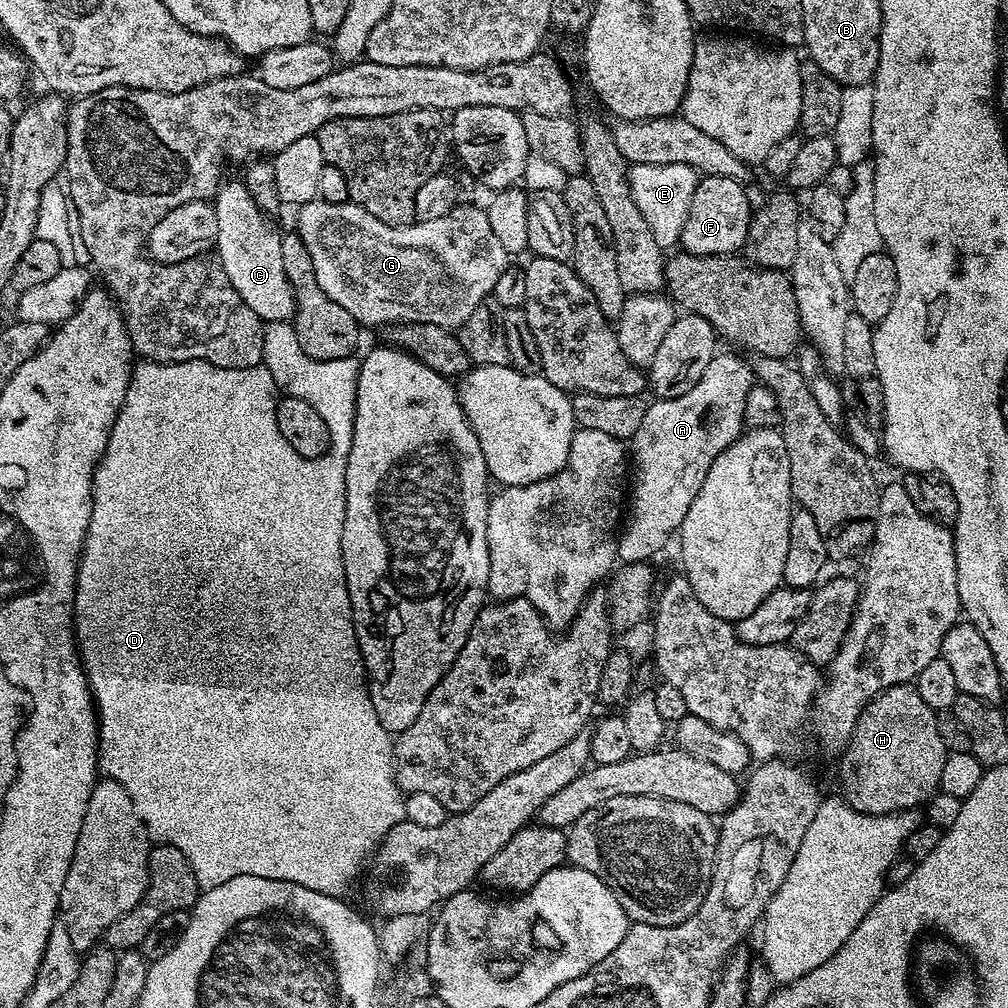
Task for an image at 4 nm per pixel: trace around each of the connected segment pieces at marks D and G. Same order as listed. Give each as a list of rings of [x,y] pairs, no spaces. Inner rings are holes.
[[[187,360],[187,361],[186,361],[186,362],[178,362],[178,363],[177,363],[177,364],[154,364],[154,363],[151,363],[151,362],[140,362],[140,363],[137,363],[137,364],[136,364],[136,365],[135,365],[135,367],[133,367],[133,369],[132,369],[132,377],[131,377],[131,378],[130,378],[130,382],[129,382],[129,383],[128,383],[128,389],[127,389],[127,390],[126,390],[126,398],[125,398],[125,399],[124,399],[124,405],[123,405],[123,406],[122,406],[122,410],[121,410],[121,411],[120,411],[120,413],[119,413],[119,414],[118,414],[118,418],[117,418],[117,419],[116,419],[116,421],[115,421],[115,422],[114,422],[114,426],[113,426],[113,427],[112,427],[112,433],[111,433],[111,434],[110,434],[110,438],[109,438],[109,439],[108,439],[108,445],[107,445],[107,446],[106,446],[106,450],[105,450],[105,451],[104,451],[104,453],[103,453],[103,454],[102,454],[102,455],[100,455],[100,463],[99,463],[99,464],[97,464],[97,465],[96,465],[96,472],[95,472],[95,474],[94,474],[94,475],[93,475],[93,476],[92,476],[92,517],[91,517],[91,518],[90,518],[90,526],[89,526],[89,527],[88,527],[88,537],[86,537],[86,539],[84,539],[84,549],[83,549],[83,550],[82,550],[82,554],[81,554],[81,555],[80,555],[80,569],[79,569],[79,570],[78,570],[78,574],[77,574],[77,575],[76,575],[76,611],[75,611],[75,613],[74,613],[74,627],[75,627],[75,630],[76,630],[76,642],[77,642],[77,645],[78,645],[78,647],[79,647],[79,650],[80,650],[80,663],[81,663],[81,664],[83,664],[83,666],[84,666],[84,673],[85,673],[85,674],[86,674],[86,675],[88,675],[88,689],[89,689],[89,690],[90,690],[90,691],[91,691],[91,692],[92,692],[92,702],[93,702],[93,705],[94,705],[94,707],[95,707],[95,709],[96,709],[96,718],[97,718],[97,721],[98,721],[98,723],[99,723],[99,725],[100,725],[100,743],[99,743],[99,745],[98,745],[98,768],[99,768],[99,771],[100,771],[100,772],[101,772],[101,773],[103,773],[103,775],[104,775],[104,776],[105,776],[105,777],[107,777],[107,779],[110,779],[110,780],[116,780],[116,781],[117,781],[117,782],[118,782],[118,783],[120,783],[120,784],[121,784],[121,786],[123,786],[123,787],[124,787],[124,789],[125,789],[125,790],[126,790],[126,794],[130,794],[130,802],[134,802],[134,810],[138,810],[138,814],[139,814],[139,815],[140,815],[140,817],[141,817],[141,818],[142,818],[142,822],[143,822],[143,823],[144,823],[144,825],[145,825],[145,826],[146,826],[146,827],[148,827],[148,835],[149,835],[149,837],[151,837],[151,839],[152,839],[152,840],[153,840],[153,841],[156,841],[156,842],[159,842],[159,843],[161,843],[161,844],[169,844],[169,845],[170,845],[170,846],[174,846],[174,847],[175,847],[175,848],[177,848],[177,849],[178,849],[178,850],[182,850],[182,854],[186,854],[186,862],[190,862],[190,866],[191,866],[191,867],[192,867],[192,869],[193,869],[193,870],[194,870],[194,874],[195,874],[195,875],[196,875],[196,877],[197,877],[197,878],[198,878],[198,886],[199,886],[199,887],[200,887],[200,889],[202,889],[202,890],[203,890],[203,889],[205,889],[205,888],[213,888],[213,887],[214,887],[214,886],[222,886],[222,882],[230,882],[230,878],[238,878],[238,877],[239,877],[239,876],[241,876],[241,875],[242,875],[242,874],[254,874],[254,878],[274,878],[274,879],[275,879],[275,880],[281,880],[281,881],[282,881],[282,882],[294,882],[294,883],[295,883],[295,884],[297,884],[297,885],[298,885],[298,886],[306,886],[306,887],[307,887],[307,888],[309,888],[309,889],[310,889],[310,890],[318,890],[318,891],[319,891],[319,892],[321,892],[321,893],[322,893],[322,894],[326,894],[326,895],[327,895],[327,896],[339,896],[339,897],[343,897],[343,896],[344,896],[344,895],[345,895],[345,893],[344,893],[344,891],[346,891],[346,890],[347,890],[347,888],[348,888],[348,887],[350,887],[350,886],[351,886],[351,884],[352,884],[352,883],[354,883],[354,882],[355,882],[355,880],[356,880],[356,875],[358,875],[358,874],[359,874],[359,872],[360,872],[360,867],[362,867],[362,866],[363,866],[363,864],[364,864],[364,867],[365,867],[365,865],[367,865],[367,864],[368,864],[368,863],[369,863],[369,860],[370,860],[370,857],[371,857],[371,856],[372,856],[372,855],[373,855],[373,853],[375,853],[375,851],[376,851],[376,845],[377,845],[377,844],[379,844],[379,843],[380,843],[380,841],[381,841],[381,840],[383,840],[383,839],[384,839],[384,835],[386,835],[386,833],[387,833],[387,832],[388,832],[388,831],[390,831],[390,829],[392,829],[392,828],[393,828],[393,827],[394,827],[394,826],[398,826],[398,825],[399,825],[399,824],[401,824],[401,823],[402,823],[402,822],[403,822],[403,820],[404,820],[404,819],[405,819],[405,818],[404,818],[404,798],[405,798],[405,793],[403,793],[403,792],[401,792],[401,790],[400,790],[400,787],[399,787],[399,786],[398,786],[398,785],[396,785],[396,767],[395,767],[395,766],[394,766],[394,758],[393,758],[393,757],[392,757],[392,754],[393,754],[393,751],[394,751],[394,736],[393,736],[393,733],[391,733],[391,732],[388,732],[388,731],[387,731],[387,730],[386,730],[386,726],[382,726],[382,722],[378,722],[378,714],[374,714],[374,702],[373,702],[373,701],[372,701],[372,699],[371,699],[371,698],[370,698],[370,694],[369,694],[369,693],[368,693],[368,681],[367,681],[367,679],[366,679],[366,673],[365,673],[365,671],[364,671],[364,657],[363,657],[363,656],[361,656],[361,654],[360,654],[360,647],[359,647],[359,646],[358,646],[358,638],[357,638],[357,637],[356,637],[356,631],[355,631],[355,630],[354,630],[354,618],[353,618],[353,617],[352,617],[352,607],[351,607],[351,606],[350,606],[350,594],[349,594],[349,593],[348,593],[348,591],[347,591],[347,590],[346,590],[346,578],[345,578],[345,577],[344,577],[344,563],[343,563],[343,562],[342,562],[342,522],[343,522],[343,521],[344,521],[344,519],[345,519],[345,518],[346,518],[346,466],[347,466],[347,465],[348,465],[348,455],[349,455],[349,454],[350,454],[350,446],[351,446],[351,445],[352,445],[352,441],[351,441],[351,440],[349,440],[349,438],[348,438],[348,428],[344,428],[344,432],[336,432],[336,428],[332,428],[332,432],[331,432],[331,434],[329,434],[329,435],[328,435],[328,446],[327,446],[327,449],[326,449],[326,451],[325,451],[325,453],[324,453],[324,455],[322,455],[322,456],[313,456],[313,457],[310,457],[310,456],[304,456],[304,455],[302,455],[302,453],[301,453],[301,452],[299,452],[299,451],[298,451],[298,450],[297,450],[297,448],[295,448],[295,447],[294,447],[294,446],[290,446],[290,442],[286,442],[286,438],[282,438],[282,430],[278,430],[278,418],[277,418],[277,417],[276,417],[276,405],[277,405],[277,403],[278,403],[278,389],[277,389],[277,387],[276,387],[276,384],[275,384],[275,382],[274,382],[274,378],[272,378],[272,377],[271,377],[271,374],[270,374],[270,370],[268,370],[268,369],[267,369],[267,368],[265,368],[265,367],[264,367],[264,366],[257,366],[257,367],[254,367],[254,368],[223,368],[223,367],[222,367],[222,366],[214,366],[214,365],[213,365],[213,364],[211,364],[211,363],[210,363],[210,362],[206,362],[206,361],[205,361],[205,360]]]
[[[315,198],[307,204],[299,205],[297,212],[300,213],[296,216],[294,231],[296,235],[302,238],[306,250],[310,254],[310,262],[314,262],[314,278],[318,278],[318,286],[322,286],[322,290],[326,290],[326,298],[334,298],[334,302],[338,302],[338,306],[342,306],[342,310],[348,311],[355,318],[356,323],[361,326],[367,326],[367,324],[383,326],[385,324],[414,322],[415,324],[433,324],[449,330],[459,329],[460,325],[466,322],[466,318],[470,318],[474,309],[491,297],[494,282],[498,282],[498,278],[502,278],[504,269],[509,267],[510,264],[510,253],[502,250],[498,238],[494,235],[494,230],[490,230],[490,218],[483,207],[462,208],[462,206],[455,206],[448,213],[443,214],[442,217],[435,218],[434,221],[416,220],[402,228],[395,228],[378,218],[374,218],[374,214],[367,212],[361,204],[353,204],[348,200],[326,202]]]

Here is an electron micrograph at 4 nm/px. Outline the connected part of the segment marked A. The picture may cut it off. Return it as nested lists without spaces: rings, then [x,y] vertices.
[[[717,354],[710,366],[706,366],[706,374],[702,374],[699,382],[690,386],[686,394],[665,400],[656,398],[648,404],[646,414],[642,414],[642,423],[630,441],[630,491],[626,496],[626,515],[616,542],[617,557],[624,564],[651,561],[651,556],[662,551],[668,539],[679,533],[686,510],[690,510],[690,502],[694,502],[714,458],[745,431],[744,408],[753,385],[752,365],[747,359]]]

